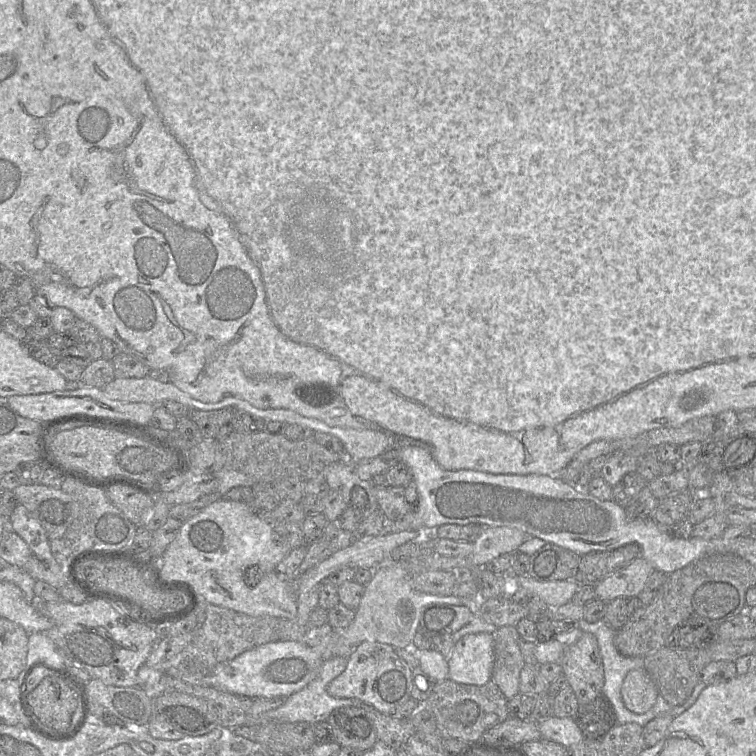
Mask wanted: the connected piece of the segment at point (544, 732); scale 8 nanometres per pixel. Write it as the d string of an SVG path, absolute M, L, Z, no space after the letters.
M552 715L536 722L541 739L554 741L566 748L584 741L573 718L558 718Z

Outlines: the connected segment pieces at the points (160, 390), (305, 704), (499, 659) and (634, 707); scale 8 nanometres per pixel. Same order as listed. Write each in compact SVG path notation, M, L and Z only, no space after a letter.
M150 377L114 378L103 388L110 399L122 402L147 403L159 405L173 400L198 410L217 410L227 406L237 406L239 398L225 397L216 403L203 403L183 392L173 383L162 383Z
M333 656L323 661L318 676L308 683L303 689L285 699L282 706L277 709L265 712L261 719L274 719L283 722L306 722L313 724L316 722L327 721L331 712L340 707L354 706L362 709L363 702L358 699L334 698L327 692L328 684L339 676L346 668L347 658Z
M515 626L496 628L492 633L494 641L494 665L491 681L511 699L519 691L520 672L525 660L519 648L520 635Z
M635 669L627 673L621 686L621 696L629 711L643 714L656 703L658 690L644 670Z

